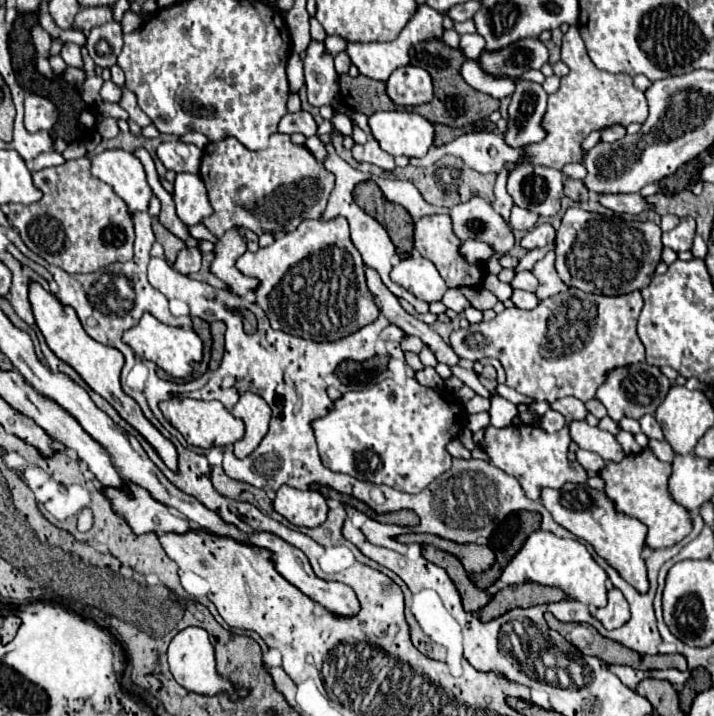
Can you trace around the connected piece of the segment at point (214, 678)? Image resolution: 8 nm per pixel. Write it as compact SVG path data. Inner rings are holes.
M187 628L183 632L179 632L171 644L169 644L169 650L167 650L167 656L169 656L169 666L171 666L171 674L173 678L187 690L191 692L199 692L199 694L217 694L219 690L225 690L229 694L229 698L239 698L239 696L245 696L245 690L239 690L235 692L233 686L223 680L221 676L217 676L217 670L215 670L215 656L213 656L213 646L209 642L209 634L203 630L203 628Z

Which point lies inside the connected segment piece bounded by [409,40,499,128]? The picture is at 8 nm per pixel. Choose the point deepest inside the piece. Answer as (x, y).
(456, 104)

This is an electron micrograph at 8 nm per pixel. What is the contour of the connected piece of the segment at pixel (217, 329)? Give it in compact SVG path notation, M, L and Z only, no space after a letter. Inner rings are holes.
M213 322L211 324L211 336L213 336L213 348L215 348L213 354L217 354L217 350L223 346L223 334L225 334L225 324Z

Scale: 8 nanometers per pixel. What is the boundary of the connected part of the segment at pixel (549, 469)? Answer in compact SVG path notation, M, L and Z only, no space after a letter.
M511 424L505 428L485 428L485 436L479 442L479 448L489 456L491 464L507 472L509 476L517 478L525 496L531 500L539 500L541 488L561 488L567 482L585 482L585 470L575 462L569 464L567 460L567 446L571 438L567 434L567 426L561 432L547 434L545 430L529 424Z

